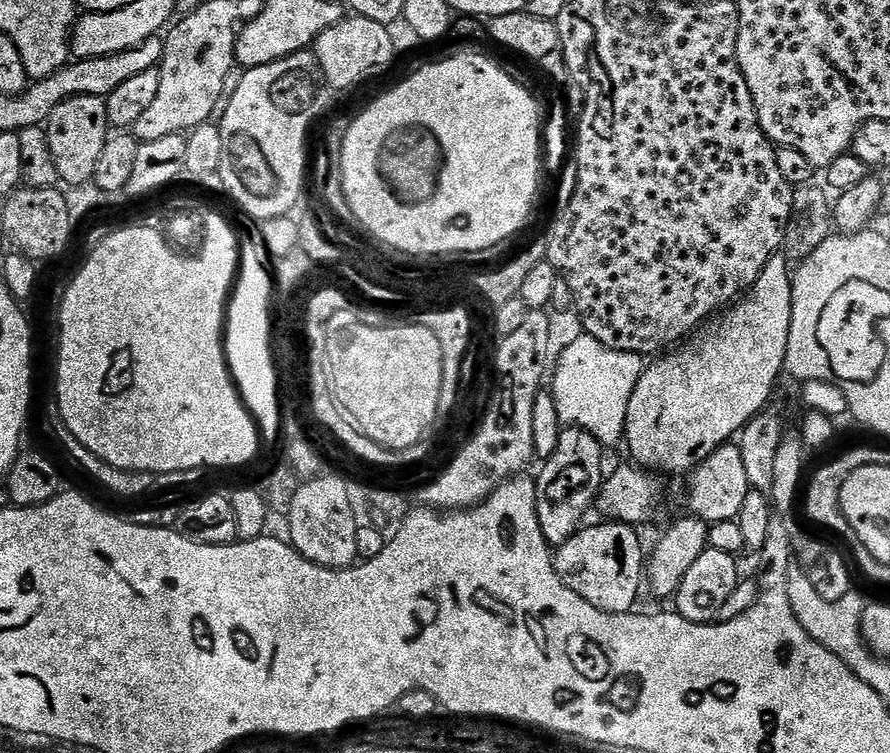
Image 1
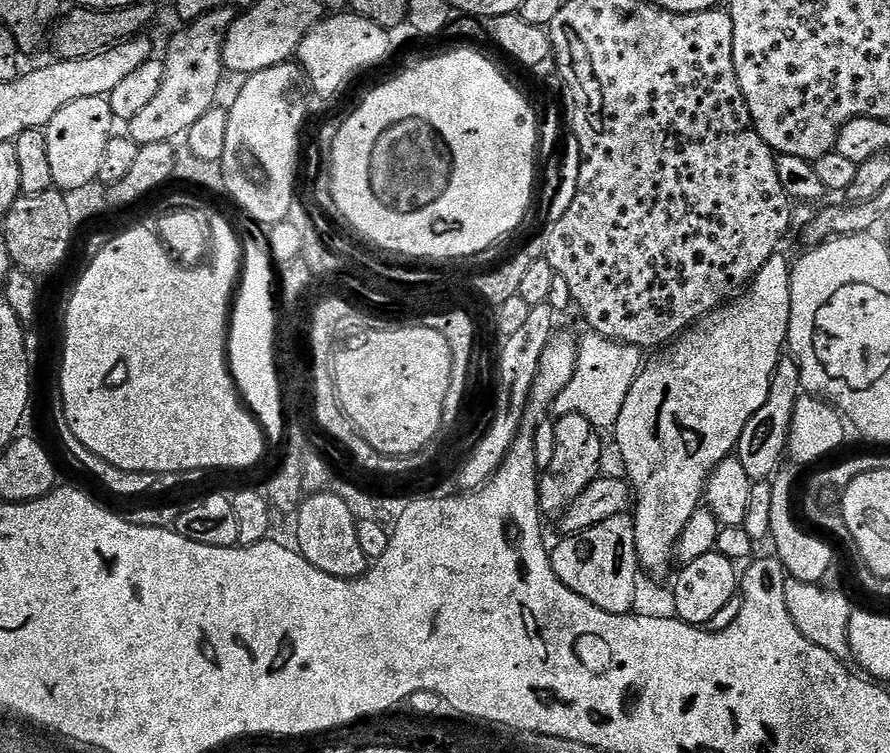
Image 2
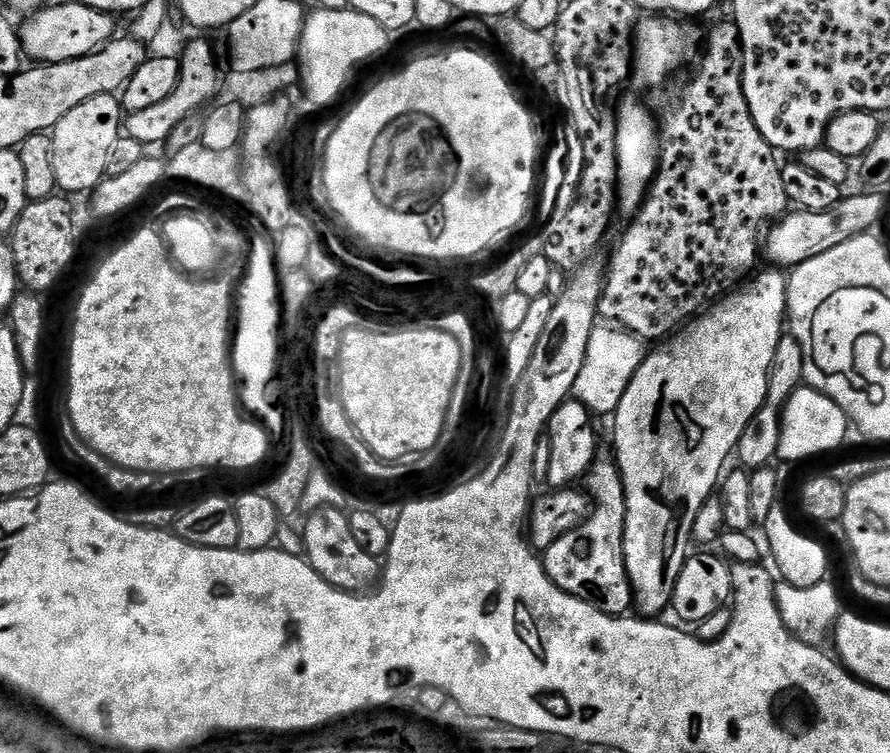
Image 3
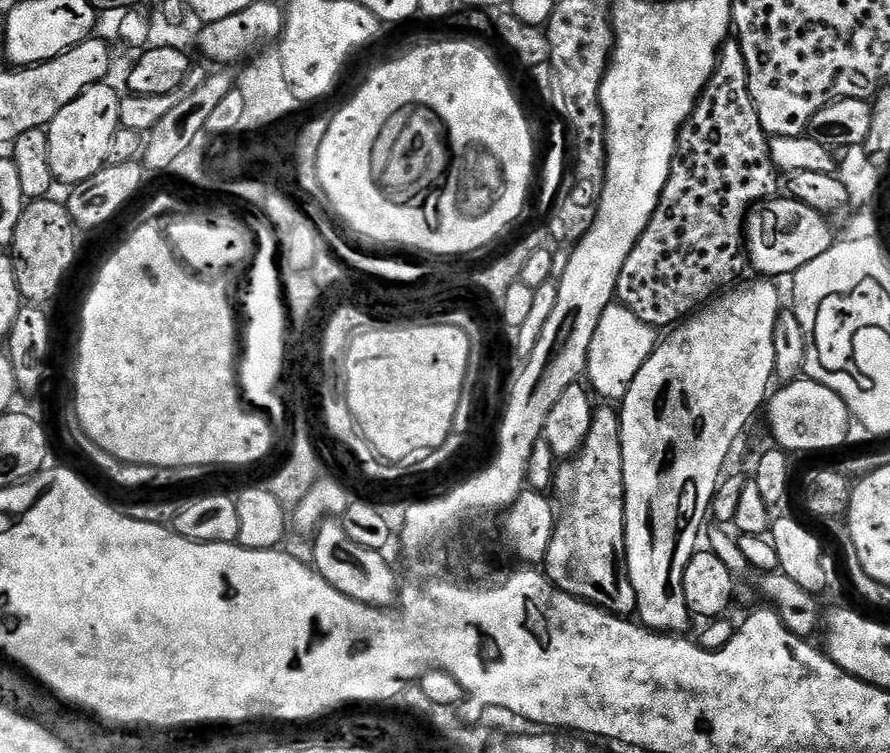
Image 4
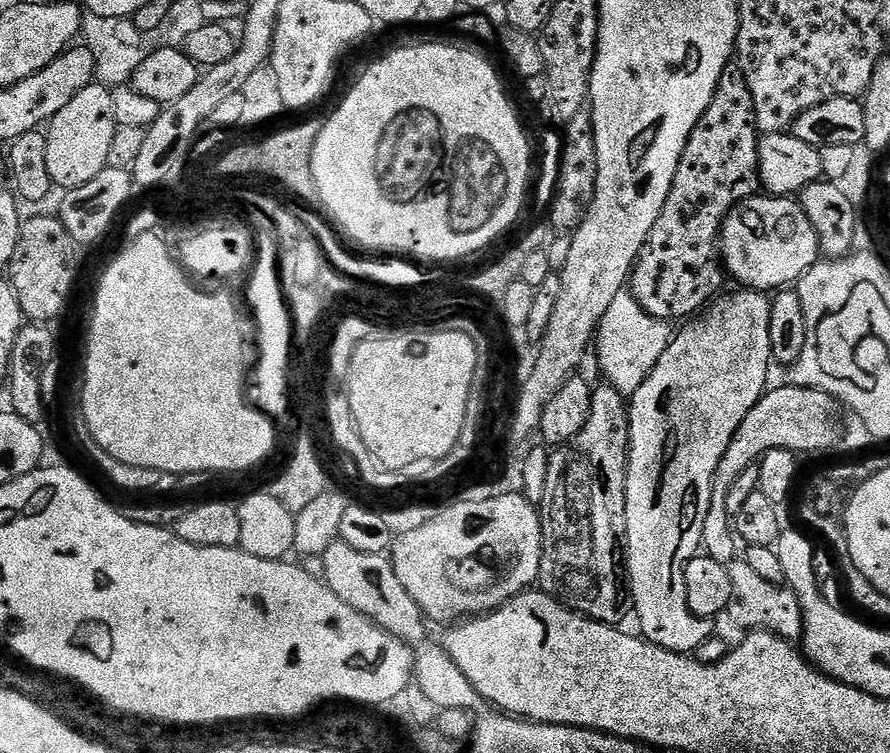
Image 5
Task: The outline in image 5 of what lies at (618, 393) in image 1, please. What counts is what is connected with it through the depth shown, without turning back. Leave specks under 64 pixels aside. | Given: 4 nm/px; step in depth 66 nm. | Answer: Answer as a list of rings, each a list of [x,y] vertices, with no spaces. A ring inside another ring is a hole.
[[[631,291],[620,292],[618,298],[610,302],[610,310],[606,310],[594,337],[603,379],[625,394],[636,392],[638,386],[642,386],[642,382],[652,373],[654,366],[658,366],[658,358],[666,354],[673,335],[674,328],[669,321],[646,314]]]

